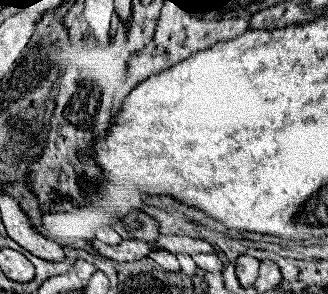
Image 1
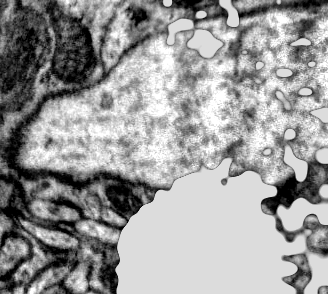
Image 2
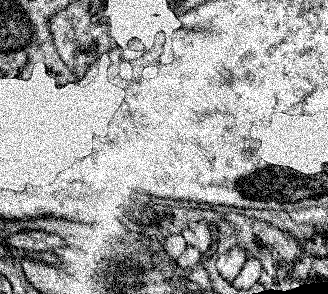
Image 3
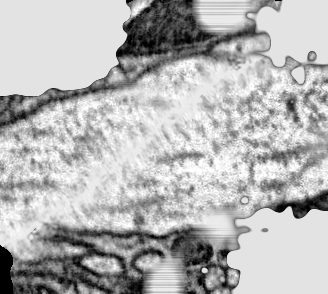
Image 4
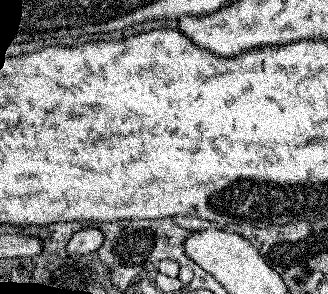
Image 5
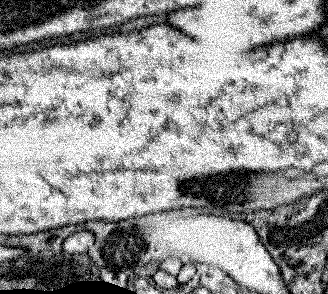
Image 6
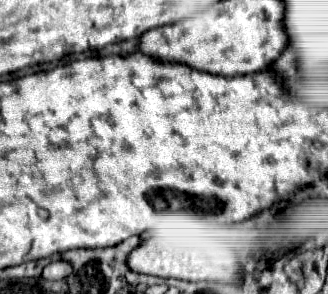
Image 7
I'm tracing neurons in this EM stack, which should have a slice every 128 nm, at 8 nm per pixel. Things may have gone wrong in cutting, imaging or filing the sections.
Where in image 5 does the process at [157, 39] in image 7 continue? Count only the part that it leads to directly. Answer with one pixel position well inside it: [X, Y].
[319, 7]

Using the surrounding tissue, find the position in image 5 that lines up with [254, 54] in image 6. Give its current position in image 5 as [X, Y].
[255, 66]

